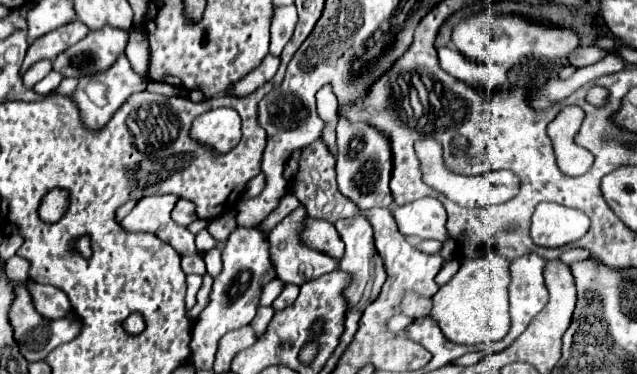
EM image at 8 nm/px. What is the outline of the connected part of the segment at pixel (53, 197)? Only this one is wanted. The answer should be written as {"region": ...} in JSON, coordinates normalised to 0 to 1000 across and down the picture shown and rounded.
{"region":[[[85,503],[78,508],[66,540],[63,540],[63,556],[60,556],[60,578],[69,588],[69,594],[91,594],[104,561],[110,551],[110,529],[107,529],[107,508],[97,508],[97,503]]]}

